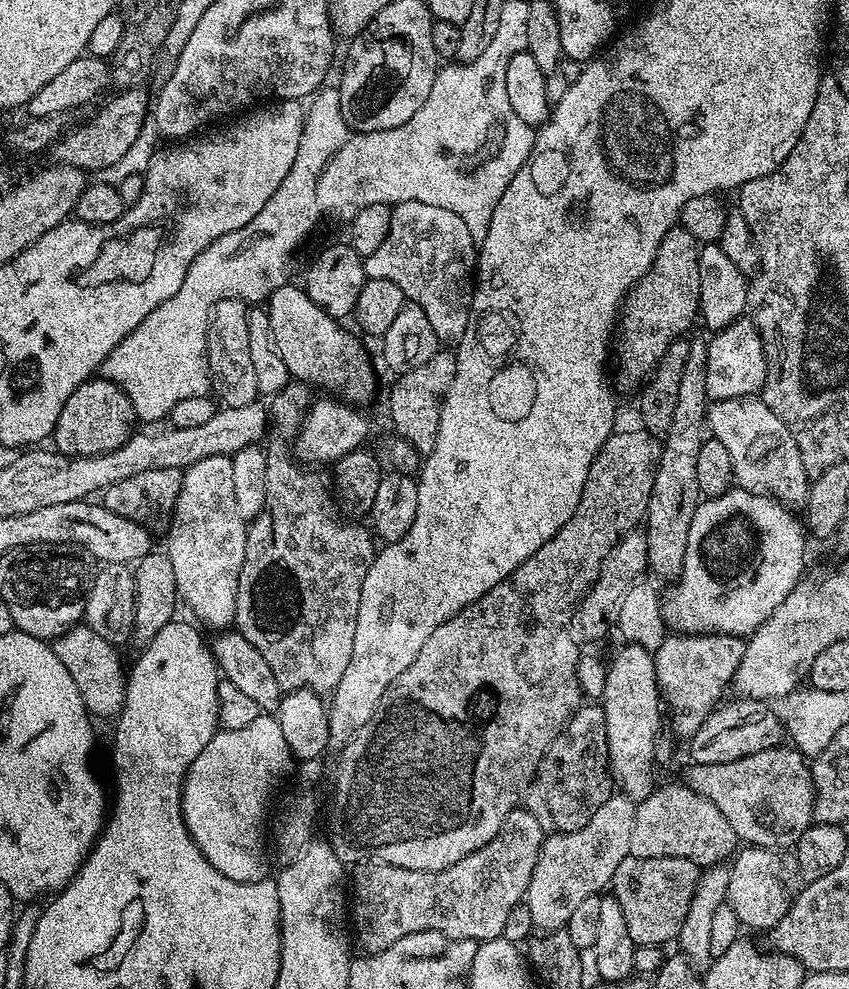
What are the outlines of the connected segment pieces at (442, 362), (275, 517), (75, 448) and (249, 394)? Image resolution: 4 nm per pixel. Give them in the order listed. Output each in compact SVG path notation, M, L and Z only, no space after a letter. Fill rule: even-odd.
M441 350L423 366L414 366L414 370L399 373L395 377L396 385L388 396L388 416L396 427L395 435L410 442L417 453L427 454L434 450L438 438L438 422L446 394L456 377L456 357L451 351Z
M276 436L270 440L266 444L268 465L264 503L270 530L261 540L249 538L246 542L246 558L238 574L234 624L246 642L266 658L270 670L274 670L281 693L308 688L319 694L331 694L336 691L338 682L342 682L342 674L346 674L346 666L350 666L354 654L354 630L358 622L358 602L362 602L362 582L366 570L370 570L376 560L378 544L367 527L364 529L360 524L343 520L348 518L342 515L334 499L334 484L329 473L328 476L324 473L327 471L313 470L297 462L290 451L289 437L287 440L284 436Z
M93 378L66 398L66 406L62 406L62 414L58 414L50 440L56 443L53 444L55 451L63 452L65 456L99 456L102 452L121 448L133 436L132 424L136 423L136 411L132 409L128 395L114 382Z
M229 298L220 300L212 307L212 318L208 321L208 375L212 378L211 391L223 407L250 406L257 403L261 395L258 378L254 378L254 362L250 362L249 305L245 301Z

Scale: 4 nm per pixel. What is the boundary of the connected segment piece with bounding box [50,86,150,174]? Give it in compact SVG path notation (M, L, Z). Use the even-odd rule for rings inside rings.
M128 86L120 92L93 120L85 122L81 128L76 128L72 133L69 131L63 138L50 148L52 160L57 164L69 164L75 168L83 168L89 174L95 174L103 170L111 170L130 150L130 145L134 143L134 138L142 130L144 121L150 116L150 96L147 96L142 89L137 86Z

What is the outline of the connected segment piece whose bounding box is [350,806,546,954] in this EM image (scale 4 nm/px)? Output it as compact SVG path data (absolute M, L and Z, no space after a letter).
M521 806L509 814L508 821L489 844L462 858L462 862L446 866L446 870L406 870L371 862L357 867L356 877L350 880L350 920L354 925L355 939L356 936L360 939L364 947L361 949L368 954L386 950L386 946L398 942L398 938L419 932L441 932L451 940L483 942L501 939L510 910L514 910L514 906L518 906L528 895L530 878L534 874L534 866L545 839L546 833L542 826L538 826L538 818L534 818L534 814Z

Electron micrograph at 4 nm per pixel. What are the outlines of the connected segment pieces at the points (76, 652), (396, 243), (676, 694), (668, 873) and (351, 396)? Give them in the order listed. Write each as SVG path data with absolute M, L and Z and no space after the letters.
M85 626L71 628L51 641L54 654L58 654L58 662L70 670L70 678L78 686L84 704L93 717L119 717L124 708L124 685L126 683L126 664L120 661L117 645L99 637L94 630Z
M404 200L392 208L392 217L386 238L374 254L364 257L364 275L370 280L394 282L402 290L405 301L422 306L434 334L438 334L441 345L455 346L466 334L470 322L474 277L478 259L478 242L470 234L466 222L454 214L454 210L442 210L442 206L426 206L426 202Z
M669 634L654 653L656 677L663 703L672 711L671 731L677 737L691 738L725 699L724 691L733 687L736 671L744 661L746 640L742 636L686 636Z
M629 854L622 860L621 865L614 872L610 890L622 908L630 938L634 939L637 946L652 945L661 947L666 945L666 942L677 939L682 922L688 914L688 908L692 905L696 889L700 887L701 875L700 865L686 858L640 859Z
M283 284L266 301L270 330L274 330L274 342L282 362L286 362L289 377L313 389L325 388L325 393L335 394L353 406L364 406L376 392L376 376L367 350L360 345L361 337L355 331L347 332L341 321L328 316L304 293L303 287L295 288L294 284Z

